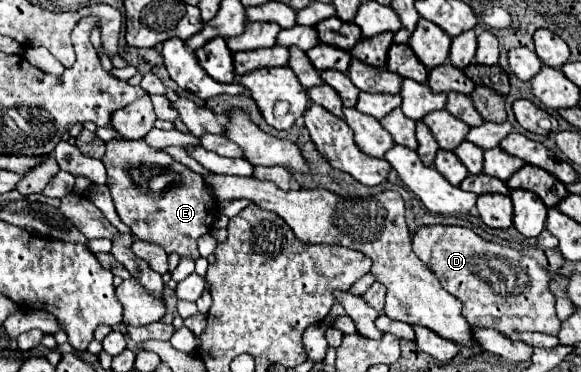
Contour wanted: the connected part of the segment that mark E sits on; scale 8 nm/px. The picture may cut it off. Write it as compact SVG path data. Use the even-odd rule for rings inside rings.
M111 140L103 156L103 164L109 176L109 190L119 218L131 228L133 236L145 242L153 242L165 248L167 254L177 252L181 258L199 258L197 240L207 234L213 226L213 208L215 200L205 190L203 178L189 170L187 166L175 162L163 150L149 148L143 140ZM151 170L159 170L161 176L179 174L181 182L171 184L169 188L155 192L151 188L151 178L159 176Z

